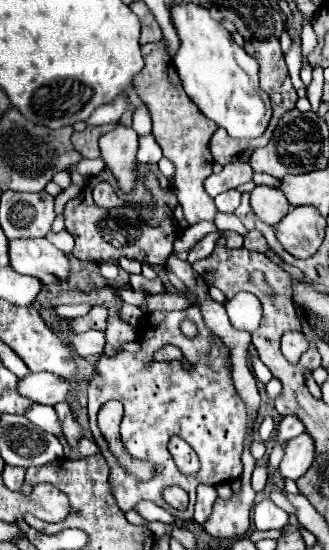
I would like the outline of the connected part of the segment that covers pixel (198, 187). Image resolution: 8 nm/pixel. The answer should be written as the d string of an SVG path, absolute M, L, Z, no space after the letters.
M162 40L154 44L144 44L142 56L144 56L144 68L134 76L132 86L136 88L138 96L150 110L152 134L156 142L160 144L164 156L176 168L174 186L178 188L178 200L180 200L180 206L184 208L186 222L190 226L204 220L214 222L218 210L214 200L204 190L204 180L212 174L212 154L210 154L208 142L218 126L212 124L212 120L208 120L184 92L180 78L176 74L176 68L172 68L172 60L168 60Z

